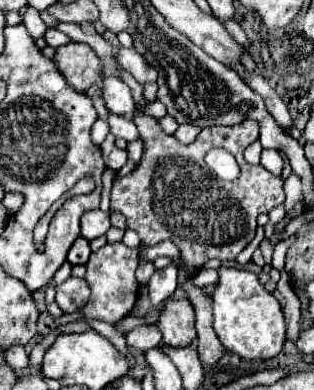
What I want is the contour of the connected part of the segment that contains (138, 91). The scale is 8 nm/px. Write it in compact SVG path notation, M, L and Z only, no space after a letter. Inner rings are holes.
M118 62L116 70L118 78L122 78L122 82L130 86L136 102L132 122L136 124L138 134L144 140L144 154L140 166L128 176L116 180L116 184L112 186L110 210L124 210L128 228L136 230L146 246L156 246L162 240L172 240L180 248L184 262L192 268L202 268L202 264L210 258L234 260L252 242L256 234L256 218L284 204L282 176L268 172L260 164L252 166L242 156L246 146L256 140L260 126L256 126L256 122L252 120L244 120L234 126L210 126L204 128L192 144L184 146L174 136L168 136L160 128L156 118L144 114L144 88L134 80L134 76L124 72ZM210 148L224 148L238 160L238 180L228 182L208 170L204 156ZM192 202L202 212L192 212Z

